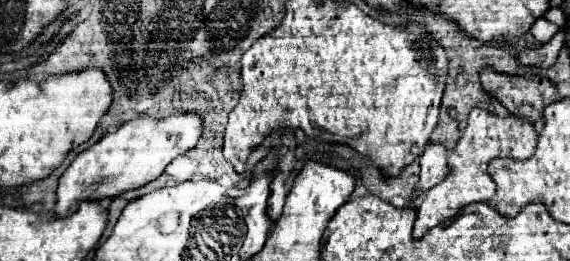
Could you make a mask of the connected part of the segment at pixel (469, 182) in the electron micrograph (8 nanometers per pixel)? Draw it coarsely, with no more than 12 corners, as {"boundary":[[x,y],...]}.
{"boundary":[[472,109],[428,191],[412,237],[490,203],[488,163],[530,159],[538,135],[516,115]]}

